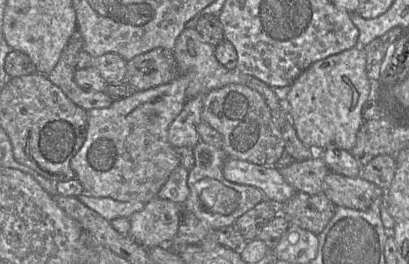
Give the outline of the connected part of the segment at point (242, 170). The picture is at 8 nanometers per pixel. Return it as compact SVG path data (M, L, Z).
M227 157L223 165L223 175L230 182L260 189L265 199L275 205L284 204L296 193L274 166L258 165Z

